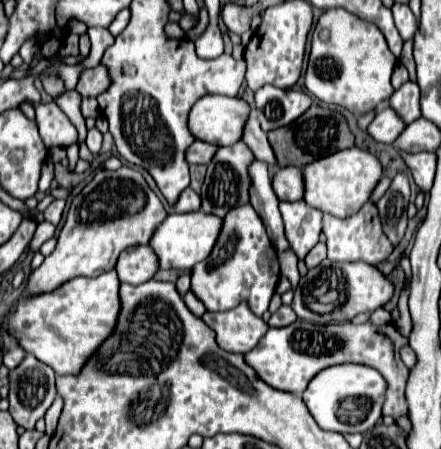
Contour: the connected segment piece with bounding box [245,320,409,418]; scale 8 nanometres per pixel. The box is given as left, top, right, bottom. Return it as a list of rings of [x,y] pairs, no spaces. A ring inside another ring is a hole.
[[[297,320],[285,328],[269,328],[261,342],[245,354],[245,362],[257,372],[257,376],[275,390],[289,392],[301,396],[309,380],[319,374],[319,370],[333,364],[365,364],[375,368],[387,382],[383,414],[399,418],[405,414],[405,378],[409,376],[409,368],[401,362],[399,348],[407,344],[399,332],[395,332],[393,340],[385,334],[379,334],[377,328],[369,322],[365,324],[313,324],[305,320]]]

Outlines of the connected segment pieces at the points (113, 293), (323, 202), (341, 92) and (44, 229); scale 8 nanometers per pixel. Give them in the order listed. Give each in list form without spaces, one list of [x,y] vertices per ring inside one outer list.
[[[109,270],[97,278],[71,278],[53,292],[21,296],[7,314],[7,332],[25,352],[51,366],[57,374],[77,374],[81,362],[97,350],[97,342],[117,322],[117,308],[121,308],[117,292],[117,274]]]
[[[345,148],[337,150],[335,154],[329,154],[325,158],[313,160],[301,168],[303,174],[303,184],[305,184],[305,196],[303,200],[311,206],[317,208],[325,214],[333,214],[337,218],[349,218],[357,214],[357,210],[369,202],[369,196],[379,182],[383,168],[379,160],[359,148]]]
[[[333,8],[325,10],[315,24],[305,88],[321,102],[343,106],[353,114],[377,112],[381,102],[395,92],[391,86],[395,66],[397,58],[393,58],[385,36],[373,24],[367,24],[345,8]]]
[[[41,222],[41,224],[37,224],[37,230],[35,230],[35,236],[33,236],[33,240],[31,240],[31,244],[29,244],[29,248],[31,250],[39,250],[39,246],[45,242],[45,240],[49,240],[51,236],[53,236],[53,232],[55,232],[55,226],[51,224],[51,222]]]

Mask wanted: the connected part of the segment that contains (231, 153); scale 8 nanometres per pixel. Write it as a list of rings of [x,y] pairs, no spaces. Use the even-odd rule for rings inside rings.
[[[235,142],[233,146],[217,148],[213,160],[207,166],[203,190],[201,190],[201,210],[215,216],[225,216],[233,206],[241,206],[249,202],[249,174],[247,166],[251,164],[253,154],[243,142]]]

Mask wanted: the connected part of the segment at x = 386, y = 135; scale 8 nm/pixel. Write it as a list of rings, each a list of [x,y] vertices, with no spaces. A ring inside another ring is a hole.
[[[385,108],[375,114],[373,122],[367,126],[367,132],[373,140],[377,140],[381,144],[393,144],[393,138],[397,138],[397,134],[403,128],[405,128],[405,122],[401,122],[401,118],[397,118],[397,114],[393,114],[393,110]]]

